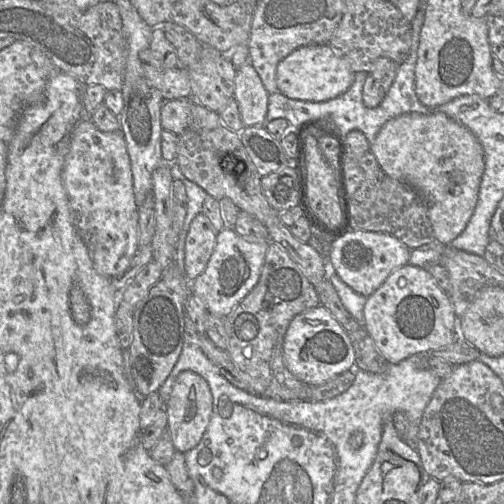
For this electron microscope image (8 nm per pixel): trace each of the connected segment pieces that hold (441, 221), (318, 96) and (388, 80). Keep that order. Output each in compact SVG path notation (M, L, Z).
M442 112L408 113L387 121L370 151L386 176L410 185L423 196L435 242L450 245L473 214L485 168L482 146L472 132Z
M328 44L303 46L277 66L276 81L278 89L292 99L322 102L345 93L354 81L354 72L346 60L339 57Z
M381 57L375 64L374 69L367 75L363 85L362 99L368 108L377 107L388 93L399 65L393 60Z

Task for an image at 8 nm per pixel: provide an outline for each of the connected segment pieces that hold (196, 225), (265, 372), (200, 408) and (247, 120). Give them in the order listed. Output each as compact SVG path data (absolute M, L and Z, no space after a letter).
M203 212L198 213L192 220L184 254L184 274L190 281L205 270L216 246L217 233Z
M270 241L257 284L225 317L228 338L226 351L237 367L252 378L279 383L289 389L308 385L296 378L286 367L283 341L291 320L318 305L320 299L315 286L287 251L280 244Z
M191 370L180 372L169 398L165 401L165 412L168 417L167 431L177 451L185 453L199 444L209 424L212 409L213 396L208 382Z
M251 62L236 71L234 98L244 126L265 126L269 93Z

